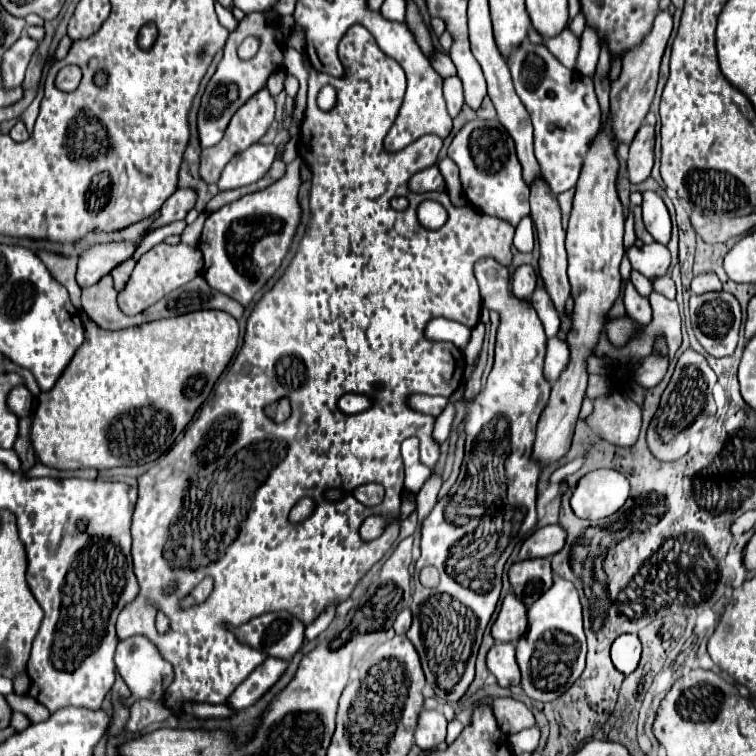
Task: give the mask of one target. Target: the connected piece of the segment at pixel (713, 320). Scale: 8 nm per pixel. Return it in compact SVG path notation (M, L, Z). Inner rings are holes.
M711 273L695 277L691 283L691 293L693 293L691 301L689 301L691 323L693 323L693 331L695 331L695 337L699 339L699 343L713 357L733 355L735 345L737 345L739 327L741 327L739 301L731 293L721 291L721 281L717 279L717 275L711 275ZM711 291L717 291L717 293L711 293ZM701 293L705 293L705 295L701 295Z

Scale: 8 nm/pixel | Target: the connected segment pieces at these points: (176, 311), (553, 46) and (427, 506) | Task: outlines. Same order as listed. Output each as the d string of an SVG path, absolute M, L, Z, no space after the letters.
M197 275L193 281L171 291L159 303L155 303L147 311L143 311L143 317L145 317L145 321L155 321L155 319L175 317L175 315L183 315L183 313L191 313L191 311L199 311L199 309L221 309L221 311L233 315L235 319L241 319L241 315L245 311L241 303L237 303L235 299L227 297L225 293L209 287L209 283L203 279L203 275Z
M569 29L563 31L563 35L549 39L547 47L551 49L551 53L555 57L561 59L561 63L565 67L575 67L575 59L577 59L577 51L579 51L579 39Z
M431 475L431 479L417 493L417 513L419 513L419 521L423 521L425 515L435 507L439 489L441 489L441 479L435 477L435 475Z

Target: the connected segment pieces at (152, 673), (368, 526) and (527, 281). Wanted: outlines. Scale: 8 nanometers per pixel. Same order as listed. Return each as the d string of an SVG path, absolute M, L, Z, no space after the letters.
M141 635L123 639L119 643L117 653L115 653L115 665L117 665L117 671L121 673L121 677L125 679L125 683L129 685L135 701L139 701L139 699L161 701L163 695L165 695L165 691L167 691L167 687L173 681L173 669L171 669L171 665L159 655L157 647L149 639L143 639Z
M369 517L369 519L365 519L365 523L363 523L363 527L361 527L363 539L371 541L371 539L379 537L379 535L383 533L383 525L385 525L385 523L383 523L381 517Z
M521 265L515 269L513 273L513 283L511 283L511 289L513 293L519 297L519 299L527 299L533 289L537 287L537 273L531 265Z

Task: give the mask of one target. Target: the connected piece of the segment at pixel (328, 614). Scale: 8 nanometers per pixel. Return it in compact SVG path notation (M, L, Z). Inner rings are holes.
M329 607L319 619L315 619L315 623L307 625L307 629L305 629L305 637L307 637L309 641L313 641L317 635L321 635L321 633L329 627L329 623L333 621L333 617L335 617L335 607Z

